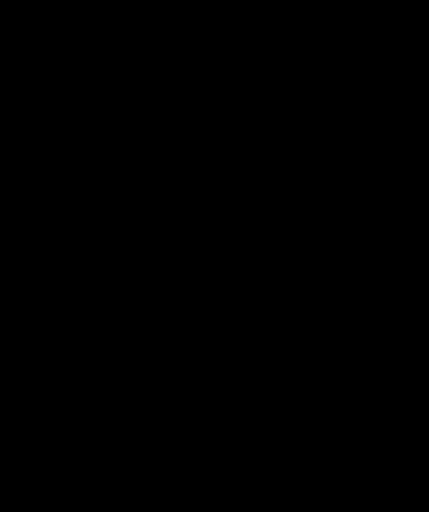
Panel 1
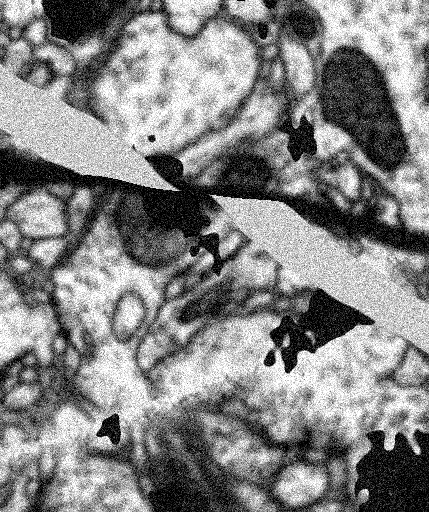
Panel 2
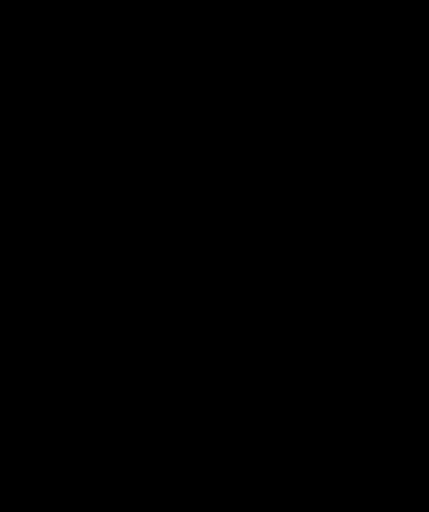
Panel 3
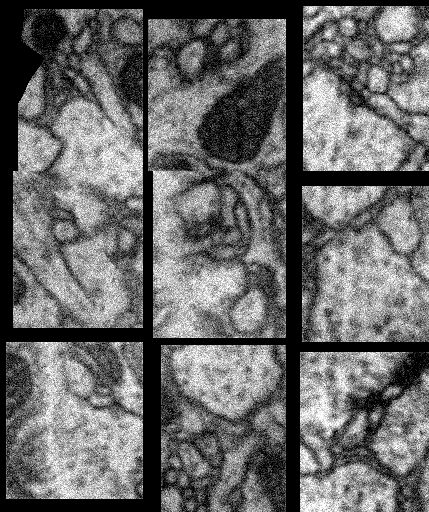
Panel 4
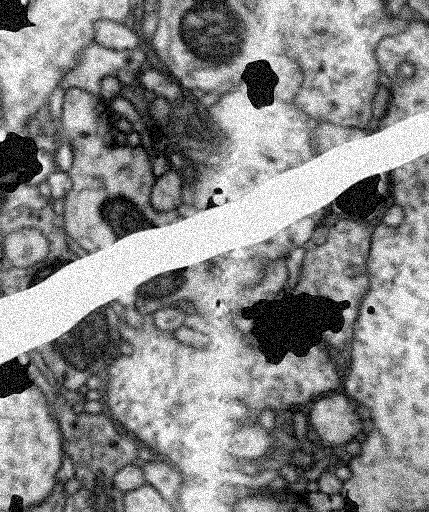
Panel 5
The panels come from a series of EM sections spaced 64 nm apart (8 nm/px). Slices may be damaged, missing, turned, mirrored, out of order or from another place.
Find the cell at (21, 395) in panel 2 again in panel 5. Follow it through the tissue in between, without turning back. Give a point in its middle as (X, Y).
(329, 485)

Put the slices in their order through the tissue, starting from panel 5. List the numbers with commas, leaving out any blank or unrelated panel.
5, 4, 2

